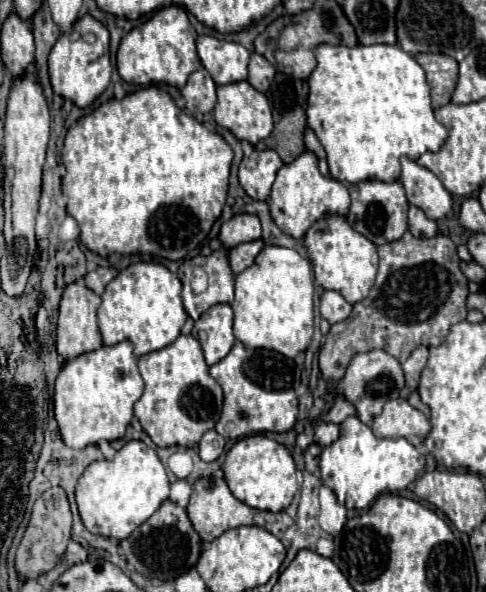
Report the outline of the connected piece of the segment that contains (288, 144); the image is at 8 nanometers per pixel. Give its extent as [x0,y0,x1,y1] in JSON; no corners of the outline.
[255,73,309,163]

